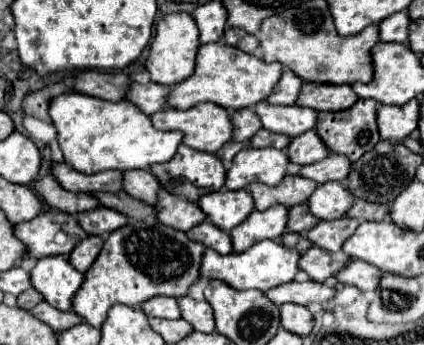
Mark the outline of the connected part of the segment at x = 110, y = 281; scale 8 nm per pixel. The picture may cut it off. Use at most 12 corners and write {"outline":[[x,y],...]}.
{"outline":[[131,220],[85,272],[73,312],[99,328],[117,302],[185,296],[205,246]]}

